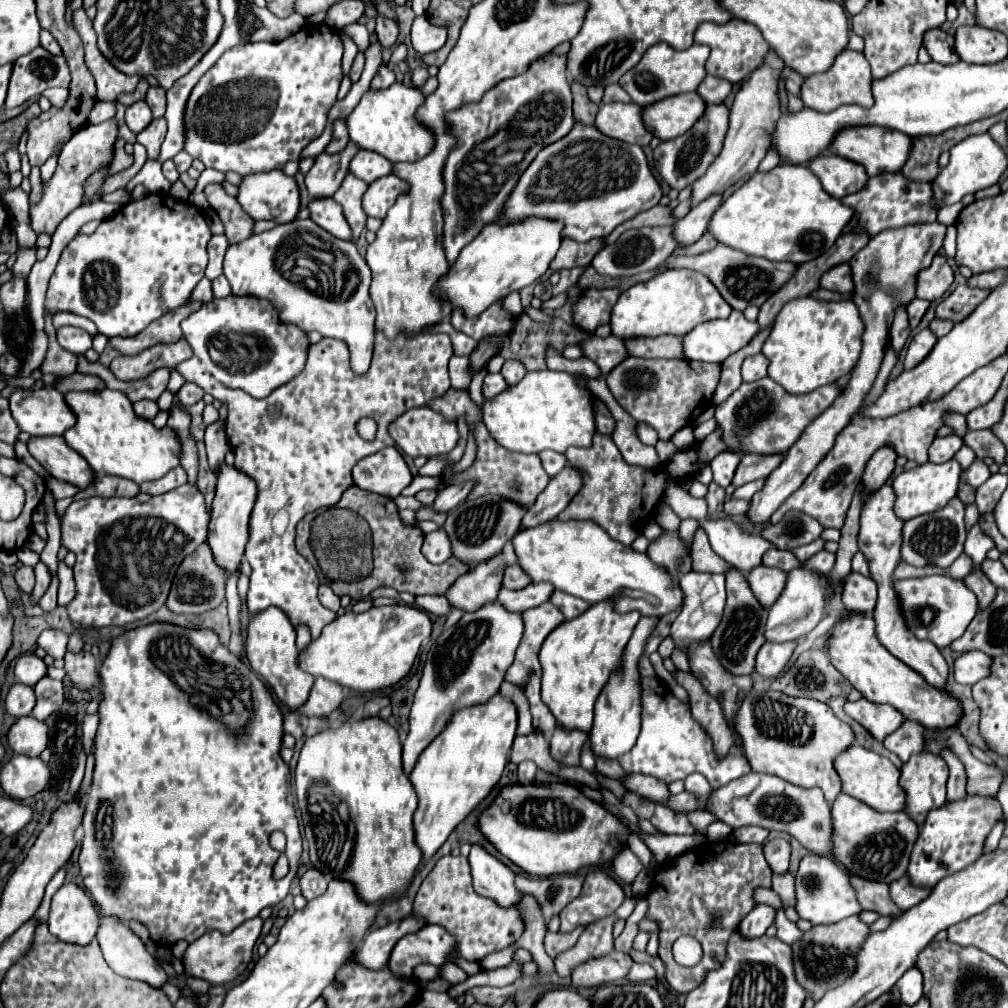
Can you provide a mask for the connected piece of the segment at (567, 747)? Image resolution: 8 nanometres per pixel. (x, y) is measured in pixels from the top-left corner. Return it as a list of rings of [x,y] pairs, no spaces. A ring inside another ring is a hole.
[[[558,724],[552,734],[552,740],[550,740],[550,750],[552,750],[552,756],[562,766],[578,766],[580,748],[584,742],[586,742],[586,732],[560,728],[560,724]]]

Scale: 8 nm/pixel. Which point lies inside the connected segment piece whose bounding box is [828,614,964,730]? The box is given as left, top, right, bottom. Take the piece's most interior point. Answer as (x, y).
(876, 674)

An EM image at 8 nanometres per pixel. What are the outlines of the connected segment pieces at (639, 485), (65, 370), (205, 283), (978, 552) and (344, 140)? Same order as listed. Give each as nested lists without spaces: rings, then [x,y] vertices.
[[[714,430],[706,440],[702,440],[702,444],[696,450],[682,452],[682,454],[674,456],[664,468],[656,468],[652,472],[652,470],[626,463],[616,448],[616,444],[612,442],[612,436],[604,436],[604,434],[596,432],[592,446],[588,446],[588,448],[574,446],[566,452],[570,466],[580,468],[586,478],[584,478],[584,488],[580,490],[580,494],[576,494],[572,498],[572,502],[558,514],[558,518],[560,520],[570,520],[570,518],[572,520],[574,518],[592,520],[600,528],[604,528],[614,540],[622,542],[624,546],[630,546],[634,542],[634,538],[640,534],[642,522],[652,514],[652,508],[662,498],[668,478],[680,480],[686,476],[694,476],[704,464],[708,464],[722,450],[728,450],[728,448],[722,444],[720,432]]]
[[[44,315],[45,318],[45,332],[50,336],[50,346],[46,353],[46,358],[40,366],[42,372],[48,374],[70,374],[72,370],[76,370],[76,356],[70,354],[68,350],[64,350],[56,339],[56,329],[52,323],[50,315]]]
[[[202,278],[202,282],[192,290],[192,296],[188,298],[190,302],[208,302],[212,298],[212,282],[208,278]]]
[[[976,524],[970,532],[968,532],[968,538],[966,538],[966,544],[964,544],[964,554],[972,558],[974,564],[982,564],[986,560],[986,552],[994,548],[994,542],[990,536],[986,536],[980,526]]]
[[[344,118],[334,120],[332,122],[332,140],[330,140],[330,144],[326,146],[324,152],[340,154],[340,152],[344,152],[348,142],[350,142],[350,136],[348,136],[348,128],[346,128],[346,120]]]

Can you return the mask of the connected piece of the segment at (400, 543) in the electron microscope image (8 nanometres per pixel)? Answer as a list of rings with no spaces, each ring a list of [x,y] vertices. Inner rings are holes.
[[[350,486],[336,506],[358,512],[370,524],[372,540],[374,540],[374,570],[372,570],[372,574],[362,584],[360,582],[354,582],[354,584],[328,582],[328,586],[338,596],[348,594],[352,600],[360,600],[360,598],[366,598],[378,586],[392,586],[398,592],[410,592],[414,596],[420,596],[420,594],[444,594],[448,590],[448,586],[458,576],[468,572],[468,566],[464,566],[458,560],[446,560],[444,564],[438,564],[438,566],[430,564],[424,558],[424,554],[420,552],[420,548],[422,548],[422,530],[416,528],[416,526],[404,526],[402,524],[392,498],[360,490],[358,486]]]

